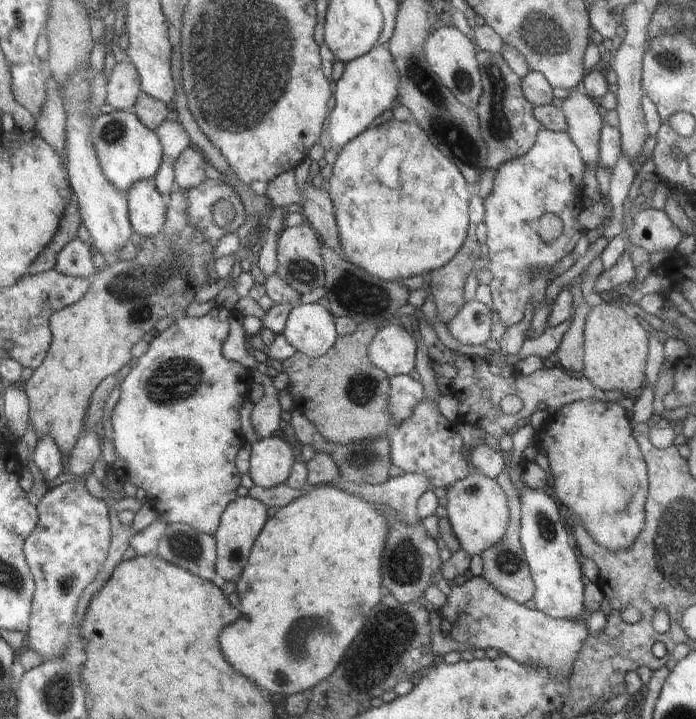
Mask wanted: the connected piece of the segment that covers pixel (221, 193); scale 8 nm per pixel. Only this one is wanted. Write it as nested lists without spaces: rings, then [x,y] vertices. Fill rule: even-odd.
[[[206,180],[196,188],[181,188],[180,192],[186,196],[188,202],[188,222],[198,232],[202,232],[206,240],[218,242],[224,234],[237,232],[246,221],[247,214],[239,194],[222,181]],[[220,200],[226,200],[234,208],[234,218],[226,226],[218,226],[212,220],[212,210]]]

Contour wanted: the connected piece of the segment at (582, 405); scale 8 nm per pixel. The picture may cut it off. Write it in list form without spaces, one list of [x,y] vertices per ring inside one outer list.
[[[582,400],[562,406],[556,414],[548,413],[542,428],[534,430],[534,440],[544,448],[549,463],[549,493],[562,502],[570,520],[582,520],[592,540],[610,552],[630,548],[645,527],[648,463],[642,456],[632,424],[634,416],[622,404]]]

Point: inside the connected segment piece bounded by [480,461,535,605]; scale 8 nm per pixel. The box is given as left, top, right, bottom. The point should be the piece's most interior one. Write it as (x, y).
(505, 567)

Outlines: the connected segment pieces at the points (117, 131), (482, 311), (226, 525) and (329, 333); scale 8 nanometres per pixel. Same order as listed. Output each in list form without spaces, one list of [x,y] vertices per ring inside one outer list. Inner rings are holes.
[[[117,110],[102,113],[94,126],[94,144],[98,148],[102,168],[110,182],[129,193],[138,180],[152,181],[164,163],[164,149],[157,134],[146,128],[134,111]]]
[[[473,299],[447,324],[450,336],[460,344],[484,345],[491,338],[492,308]]]
[[[242,493],[237,499],[226,507],[221,516],[220,526],[217,528],[215,537],[217,541],[217,579],[222,582],[238,580],[242,570],[249,562],[249,556],[259,532],[264,524],[270,520],[270,505],[264,504],[256,497]]]
[[[300,302],[292,307],[282,334],[296,351],[310,359],[325,356],[334,347],[335,321],[319,303]]]

